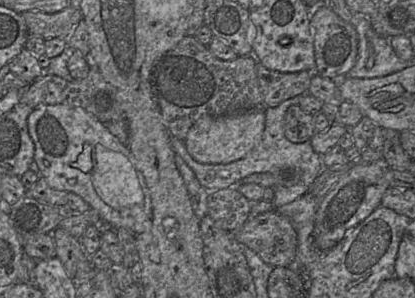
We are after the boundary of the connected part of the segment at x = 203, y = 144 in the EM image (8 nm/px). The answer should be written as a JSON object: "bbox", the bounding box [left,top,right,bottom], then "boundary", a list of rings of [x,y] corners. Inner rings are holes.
{"bbox":[183,107,266,164],"boundary":[[[266,107],[228,115],[203,115],[188,130],[183,141],[190,156],[202,164],[227,164],[244,157],[260,141],[265,127]]]}

